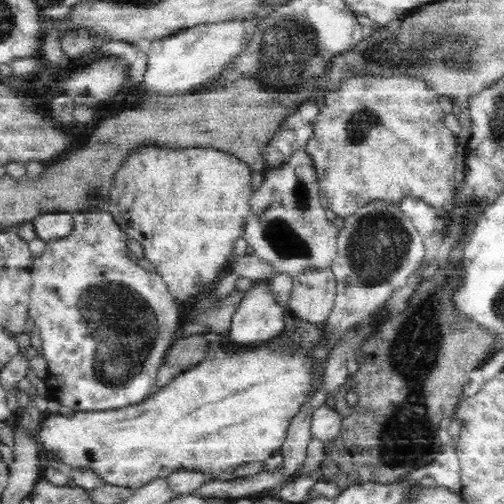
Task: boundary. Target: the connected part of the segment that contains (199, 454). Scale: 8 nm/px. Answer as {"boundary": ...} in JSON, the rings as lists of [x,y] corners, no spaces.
{"boundary":[[[272,342],[270,348],[262,348],[256,352],[246,352],[246,354],[236,354],[236,356],[223,356],[219,352],[219,347],[214,345],[210,348],[210,354],[194,367],[188,367],[182,372],[177,372],[164,386],[159,386],[158,390],[143,402],[131,404],[128,407],[122,407],[118,410],[108,411],[86,411],[70,412],[68,414],[46,412],[43,414],[43,420],[38,426],[38,431],[33,436],[37,452],[40,452],[46,460],[56,462],[60,468],[68,472],[70,470],[79,470],[79,472],[91,472],[96,480],[104,484],[118,487],[135,487],[144,484],[147,480],[156,476],[167,476],[169,471],[174,471],[186,467],[194,467],[210,474],[230,474],[246,464],[255,463],[264,460],[273,455],[274,450],[280,447],[285,439],[285,432],[290,417],[295,413],[296,407],[303,401],[306,392],[308,392],[308,371],[307,362],[303,357],[304,352],[296,358],[285,358],[273,353],[275,342]]]}

